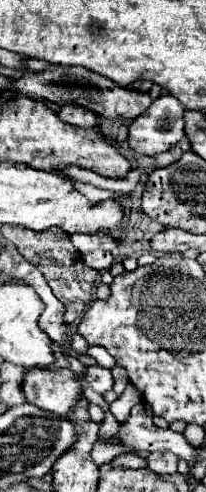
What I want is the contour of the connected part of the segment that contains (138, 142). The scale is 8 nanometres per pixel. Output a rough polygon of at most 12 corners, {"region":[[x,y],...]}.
{"region":[[155,99],[129,125],[131,147],[151,157],[185,135],[185,107]]}

